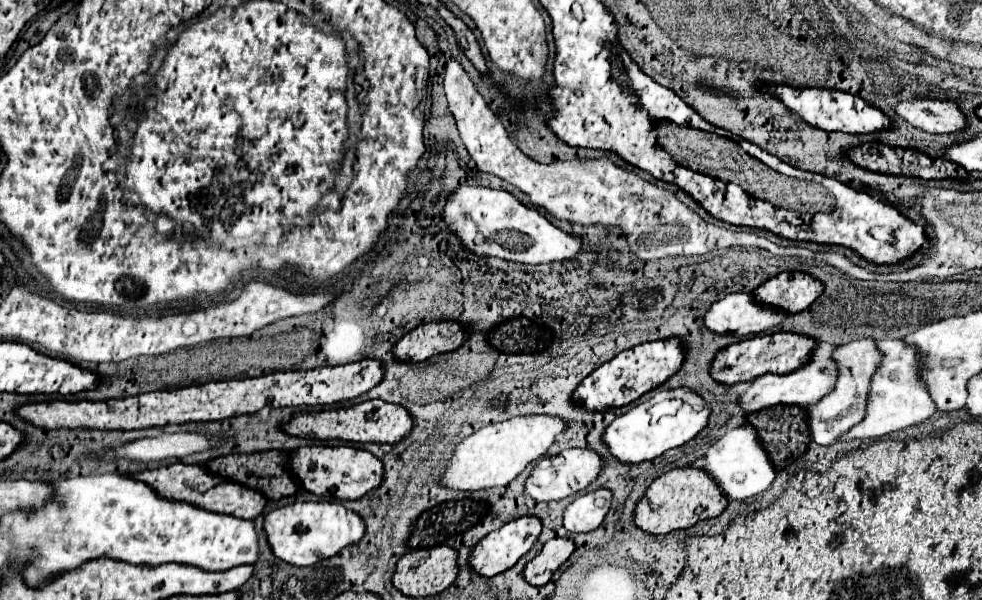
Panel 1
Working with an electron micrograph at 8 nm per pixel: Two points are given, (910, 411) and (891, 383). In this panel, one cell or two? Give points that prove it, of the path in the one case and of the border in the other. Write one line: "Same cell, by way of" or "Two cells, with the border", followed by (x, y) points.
Same cell, by way of (894, 400)

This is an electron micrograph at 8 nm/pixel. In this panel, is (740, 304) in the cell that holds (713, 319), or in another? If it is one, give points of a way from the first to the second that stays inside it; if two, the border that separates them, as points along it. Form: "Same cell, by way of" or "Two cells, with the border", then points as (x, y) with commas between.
Same cell, by way of (741, 306)

